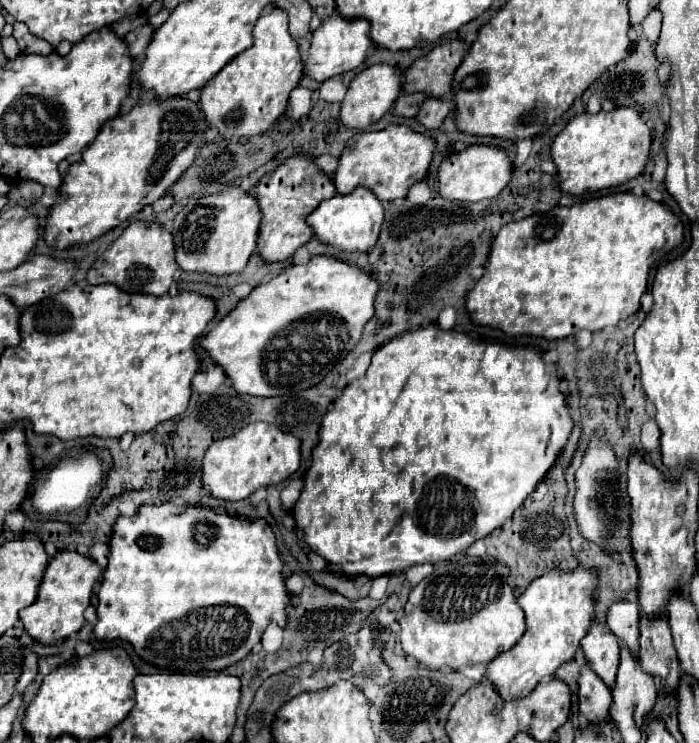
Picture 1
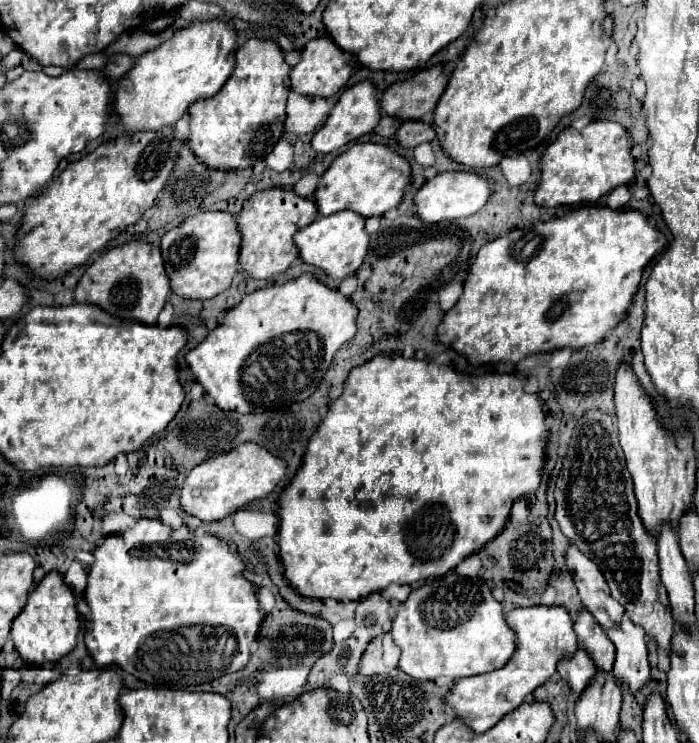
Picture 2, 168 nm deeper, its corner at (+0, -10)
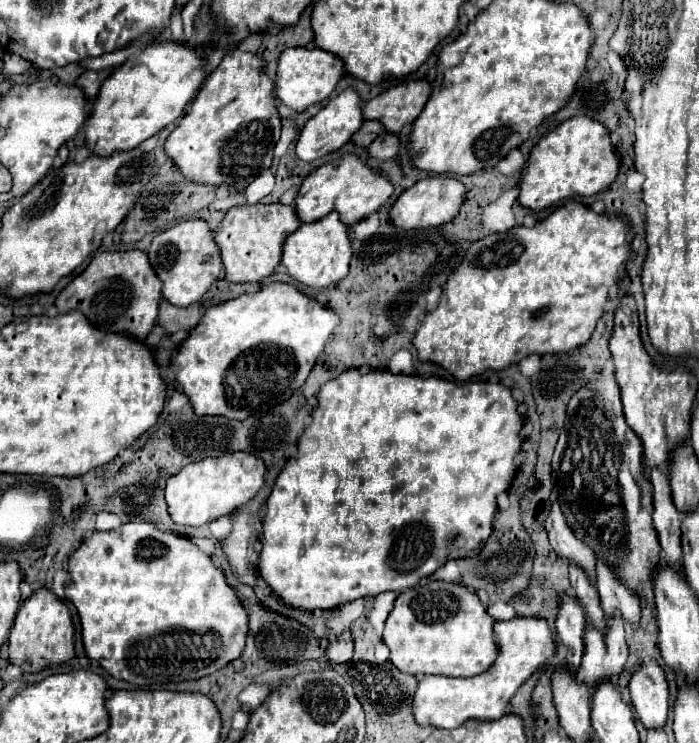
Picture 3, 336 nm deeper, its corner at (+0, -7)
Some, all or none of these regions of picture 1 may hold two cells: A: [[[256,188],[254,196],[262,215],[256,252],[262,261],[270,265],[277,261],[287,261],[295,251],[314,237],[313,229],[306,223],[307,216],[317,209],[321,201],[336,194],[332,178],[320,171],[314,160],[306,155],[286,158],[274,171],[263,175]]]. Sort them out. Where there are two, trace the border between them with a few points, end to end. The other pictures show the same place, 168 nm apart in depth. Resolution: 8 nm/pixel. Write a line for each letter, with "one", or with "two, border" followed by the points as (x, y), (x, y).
A: one

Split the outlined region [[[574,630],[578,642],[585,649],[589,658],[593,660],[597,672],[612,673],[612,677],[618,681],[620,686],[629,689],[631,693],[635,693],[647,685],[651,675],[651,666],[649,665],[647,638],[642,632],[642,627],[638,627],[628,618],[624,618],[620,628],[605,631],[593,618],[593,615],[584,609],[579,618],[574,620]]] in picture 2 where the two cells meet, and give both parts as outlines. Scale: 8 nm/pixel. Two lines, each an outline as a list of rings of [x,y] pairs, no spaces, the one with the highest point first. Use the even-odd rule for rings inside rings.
[[[586,609],[574,620],[574,630],[578,642],[593,660],[597,672],[612,673],[616,648],[611,639],[608,639],[606,631]]]
[[[624,618],[620,628],[606,633],[616,648],[612,677],[631,693],[639,691],[647,685],[651,675],[647,638],[642,627]]]

